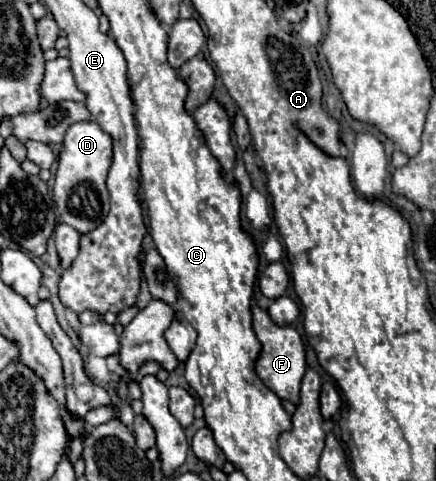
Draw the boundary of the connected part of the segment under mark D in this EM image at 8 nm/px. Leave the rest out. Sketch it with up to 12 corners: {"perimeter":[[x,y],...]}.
{"perimeter":[[74,123],[58,155],[52,197],[80,233],[108,215],[112,137]]}

